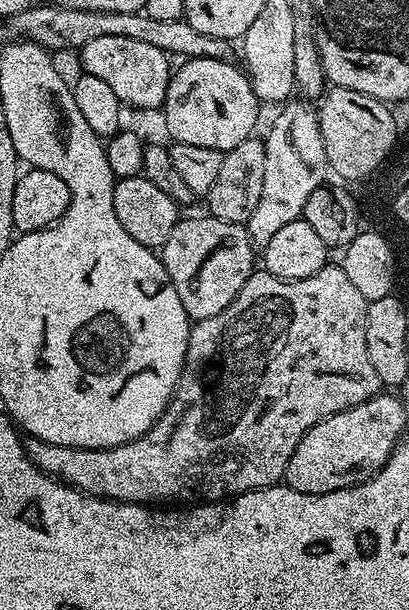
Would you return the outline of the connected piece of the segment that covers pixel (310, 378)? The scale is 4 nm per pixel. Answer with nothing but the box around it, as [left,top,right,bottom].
[26,262,381,506]

